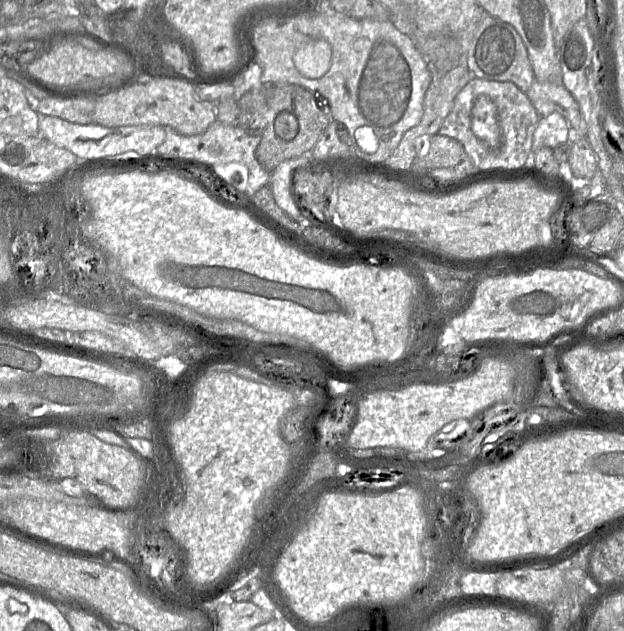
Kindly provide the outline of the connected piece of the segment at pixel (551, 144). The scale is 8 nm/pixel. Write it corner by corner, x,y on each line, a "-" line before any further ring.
559,113
541,117
533,135
533,152
543,147
554,149
566,143
569,129
569,123

